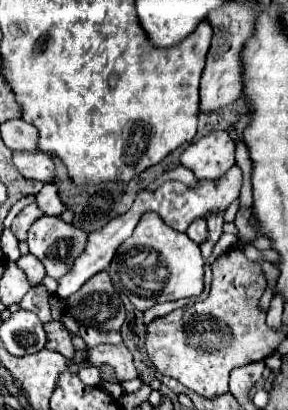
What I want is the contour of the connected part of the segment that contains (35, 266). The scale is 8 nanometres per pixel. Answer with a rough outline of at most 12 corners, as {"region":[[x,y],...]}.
{"region":[[31,253],[21,255],[17,265],[31,285],[45,277],[41,261]]}

